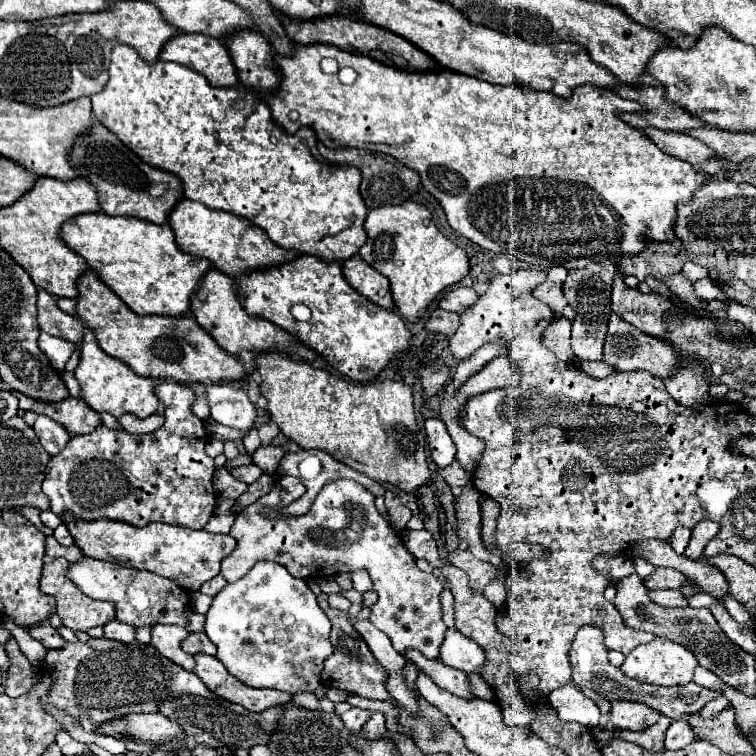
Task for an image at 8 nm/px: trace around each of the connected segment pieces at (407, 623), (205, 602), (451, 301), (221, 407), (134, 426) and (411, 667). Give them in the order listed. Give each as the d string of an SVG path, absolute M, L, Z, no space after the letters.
M283 475L267 495L239 511L231 527L231 537L237 539L237 547L223 559L221 575L233 583L259 561L275 561L301 579L323 579L365 569L379 593L371 609L371 623L389 635L397 653L417 649L427 659L439 659L439 649L447 631L441 619L439 599L445 589L445 579L417 567L413 553L407 551L399 533L379 515L375 497L357 481L339 479L327 483L315 497L311 509L301 517L265 519L261 515L263 507L285 507L303 497L303 493L305 485L301 479Z
M195 591L195 593L193 593L193 603L191 603L191 607L193 607L193 611L197 611L197 613L207 613L211 601L213 601L213 597L207 597L207 595L203 595L201 591Z
M457 287L457 289L449 291L449 293L439 301L439 307L445 309L445 311L463 313L463 311L469 309L477 299L479 299L479 293L477 293L473 287Z
M215 383L207 387L211 417L227 427L247 431L257 421L257 409L249 401L243 389L235 389L227 383Z
M119 415L117 421L131 435L147 435L147 433L157 431L165 423L165 417L163 415L151 415L145 419L137 419L135 415Z
M407 661L407 665L403 667L403 677L405 677L405 681L407 681L407 687L409 687L409 689L413 689L415 693L417 693L417 685L415 685L417 675L419 675L417 665L415 665L415 663L411 663L411 661Z

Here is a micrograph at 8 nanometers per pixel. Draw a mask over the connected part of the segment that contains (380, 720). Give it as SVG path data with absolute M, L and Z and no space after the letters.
M375 711L371 715L371 719L363 725L361 737L365 737L365 739L381 739L381 731L385 731L385 715Z

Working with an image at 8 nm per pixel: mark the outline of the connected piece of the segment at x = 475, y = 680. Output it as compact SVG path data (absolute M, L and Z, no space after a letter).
M471 673L467 674L467 677L471 681L471 689L473 689L473 694L476 697L487 701L493 701L495 699L492 689L479 674Z

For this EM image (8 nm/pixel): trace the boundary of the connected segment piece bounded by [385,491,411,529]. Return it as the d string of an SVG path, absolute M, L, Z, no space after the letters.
M391 491L385 493L385 505L387 505L389 517L391 517L395 529L405 529L407 521L411 519L411 511L409 511L409 509L407 509Z

